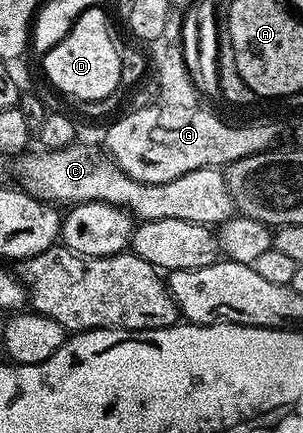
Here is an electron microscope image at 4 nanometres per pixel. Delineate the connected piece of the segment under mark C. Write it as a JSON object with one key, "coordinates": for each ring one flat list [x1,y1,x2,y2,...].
{"coordinates":[[73,143,61,149,39,151,40,153,20,153,19,188,53,207,71,207,79,205,81,201,119,205,140,221,182,219,199,225,219,227,223,221,230,220,234,215,232,196,219,168,190,171,186,175,178,175,178,179,170,179,170,183,147,185,130,179,130,175,123,173,115,161,105,156,99,148,91,149,88,145,80,144]]}

